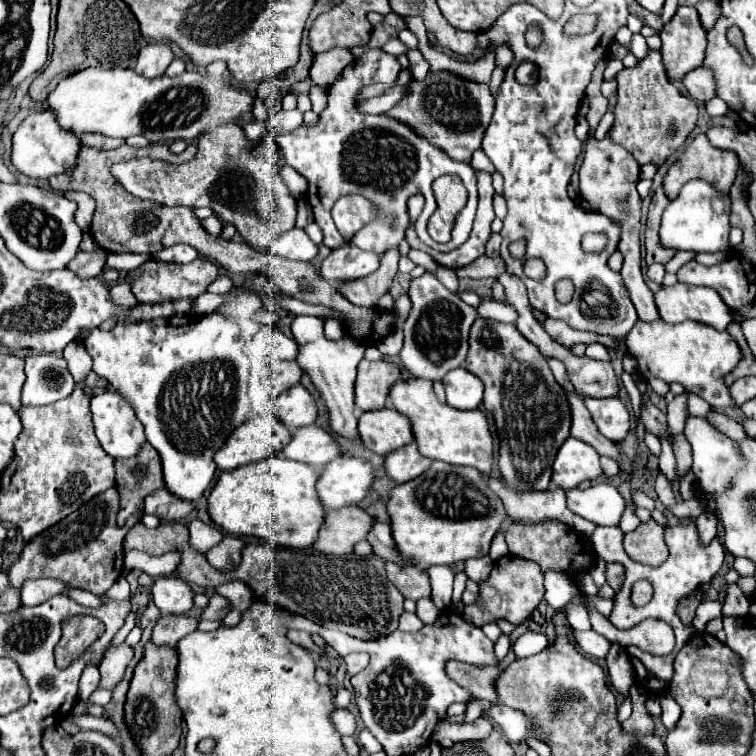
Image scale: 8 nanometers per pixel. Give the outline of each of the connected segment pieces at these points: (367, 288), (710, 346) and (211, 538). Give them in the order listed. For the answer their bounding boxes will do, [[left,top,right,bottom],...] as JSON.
[[338,248,400,306],[626,320,742,410],[188,520,224,554]]

